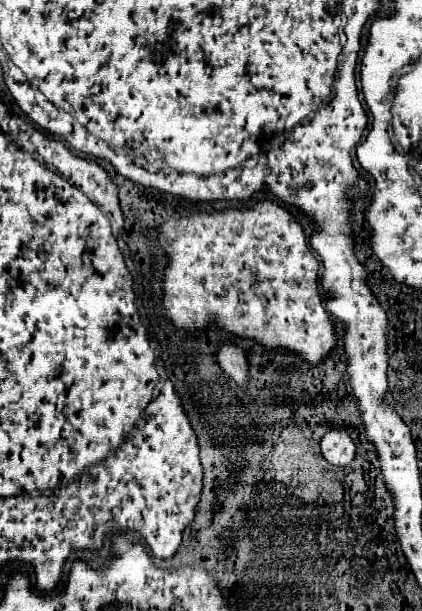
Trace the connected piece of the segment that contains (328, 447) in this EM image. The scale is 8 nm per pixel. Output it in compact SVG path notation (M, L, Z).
M330 430L322 438L322 456L332 464L332 466L348 466L354 460L356 446L352 438L346 432L340 430Z

